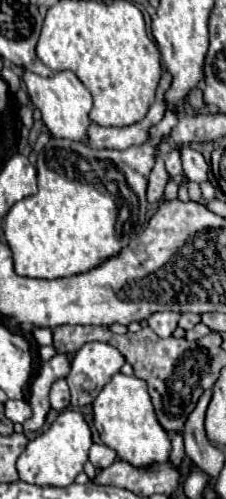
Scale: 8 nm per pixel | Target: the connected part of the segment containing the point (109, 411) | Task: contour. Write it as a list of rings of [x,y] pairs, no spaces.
[[[115,373],[111,381],[101,389],[101,393],[93,401],[93,423],[99,431],[101,441],[115,449],[117,457],[139,467],[147,467],[155,461],[167,461],[171,453],[171,437],[159,425],[149,393],[147,383],[137,379],[135,375]]]

